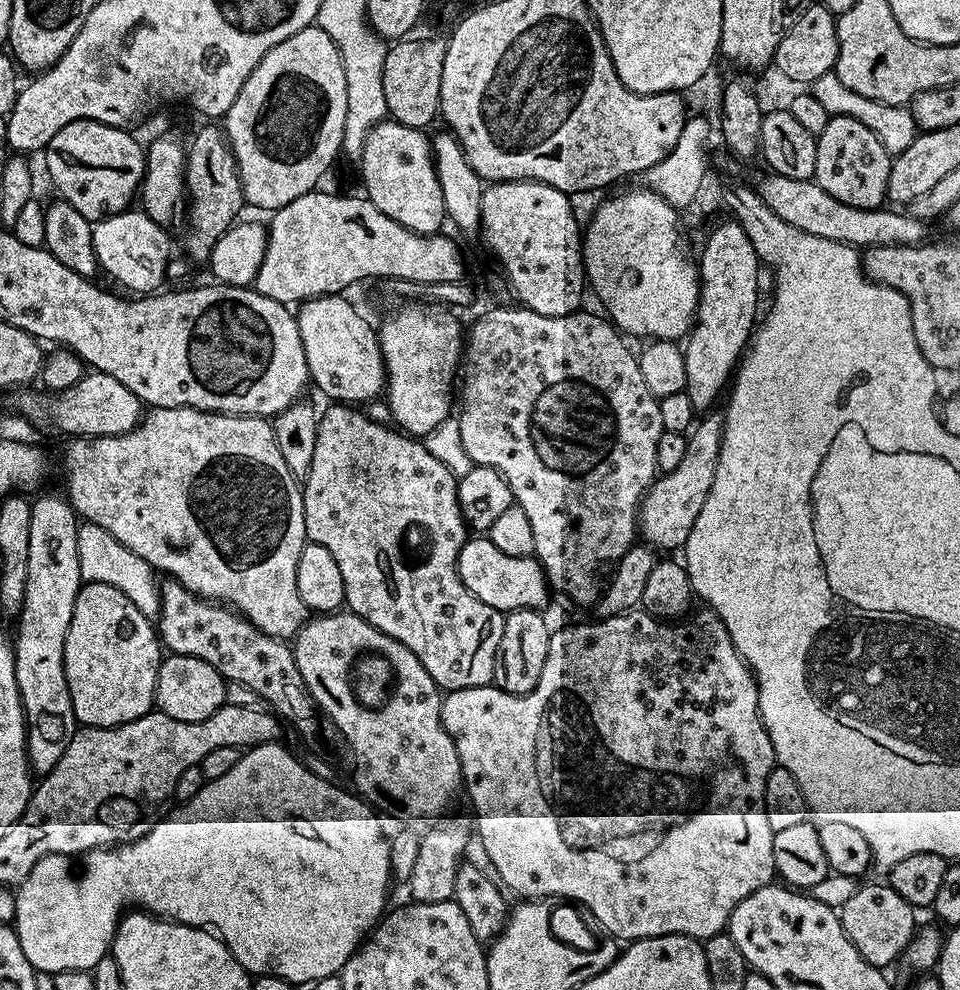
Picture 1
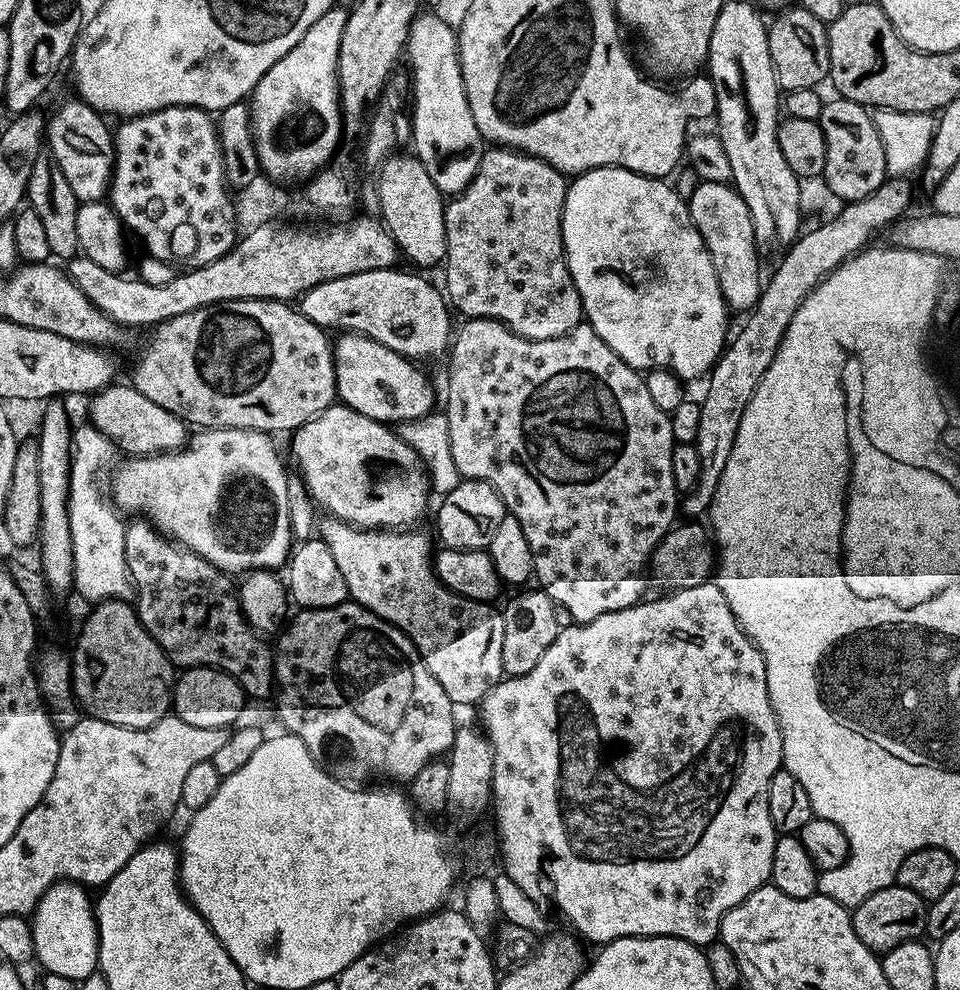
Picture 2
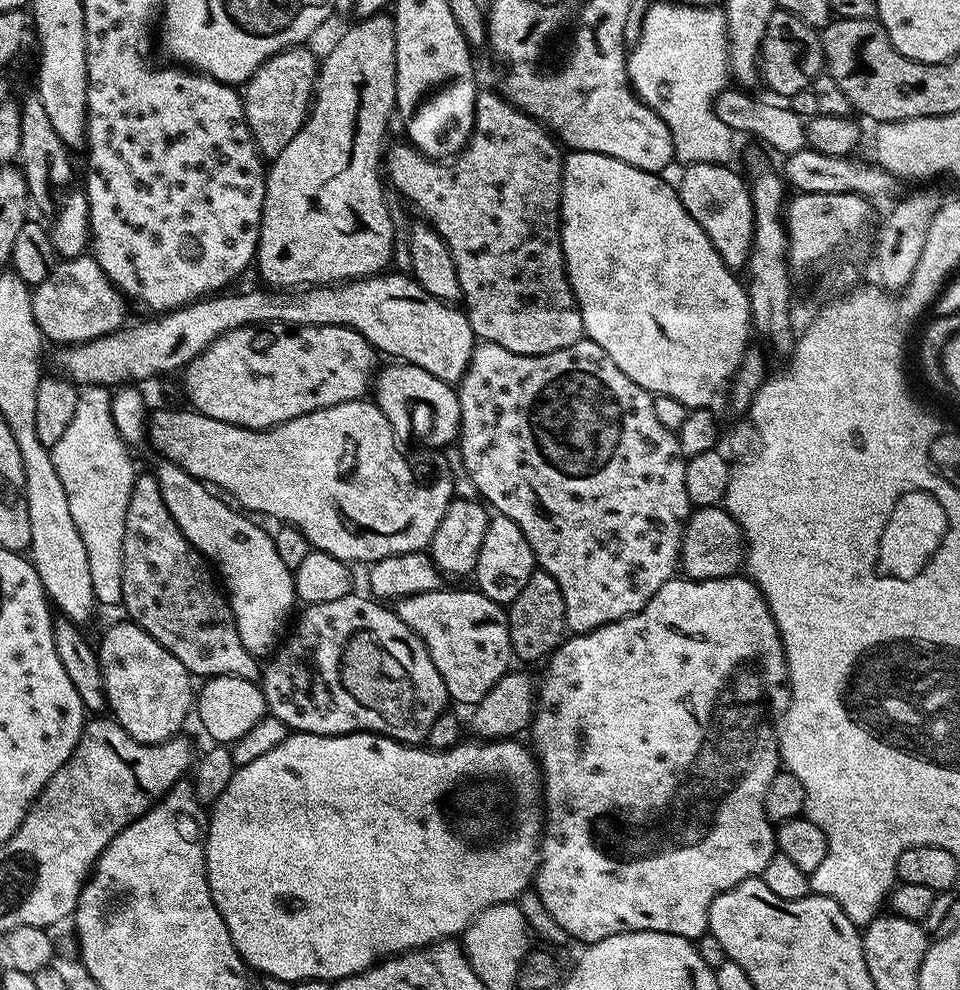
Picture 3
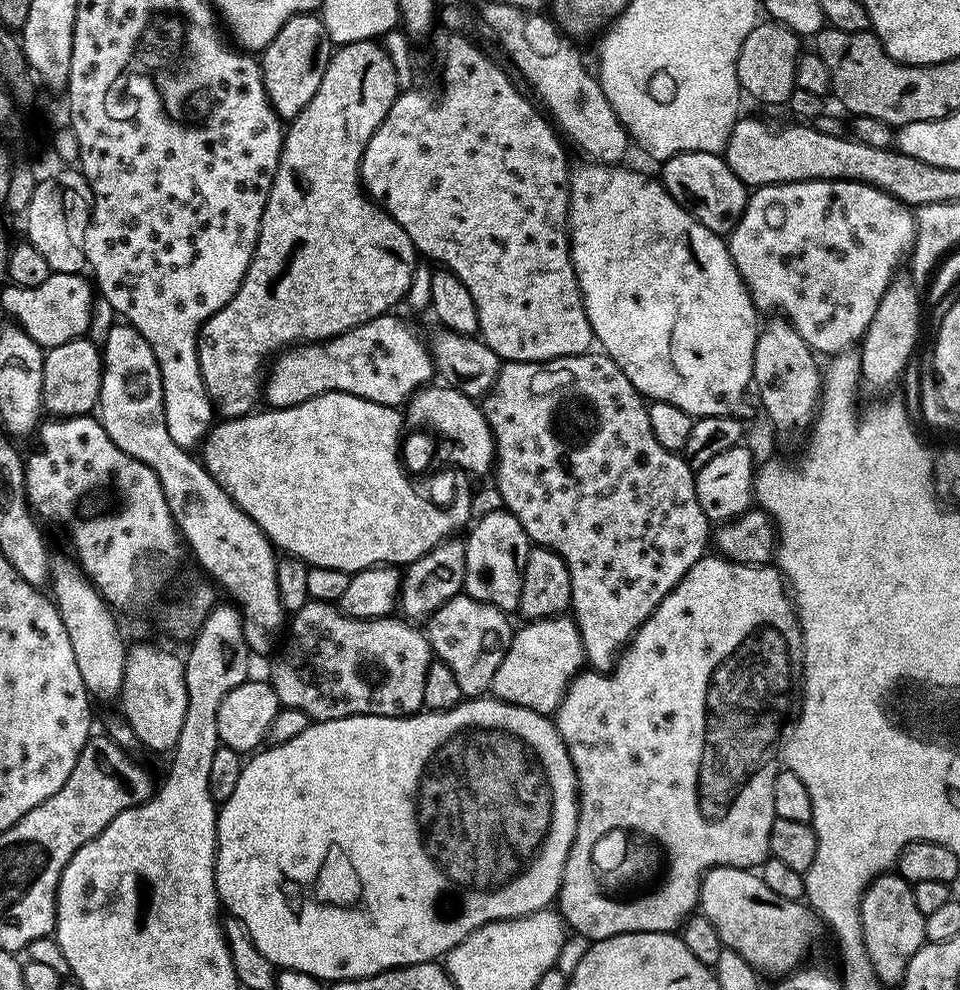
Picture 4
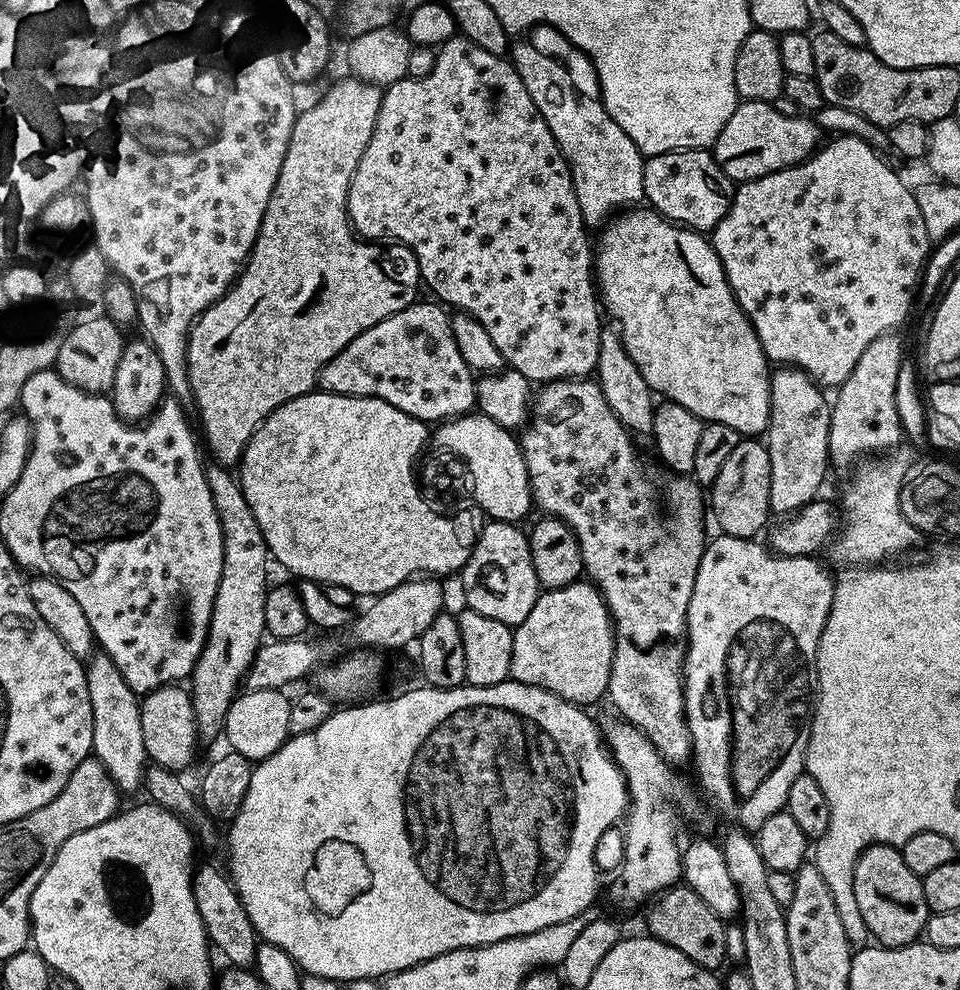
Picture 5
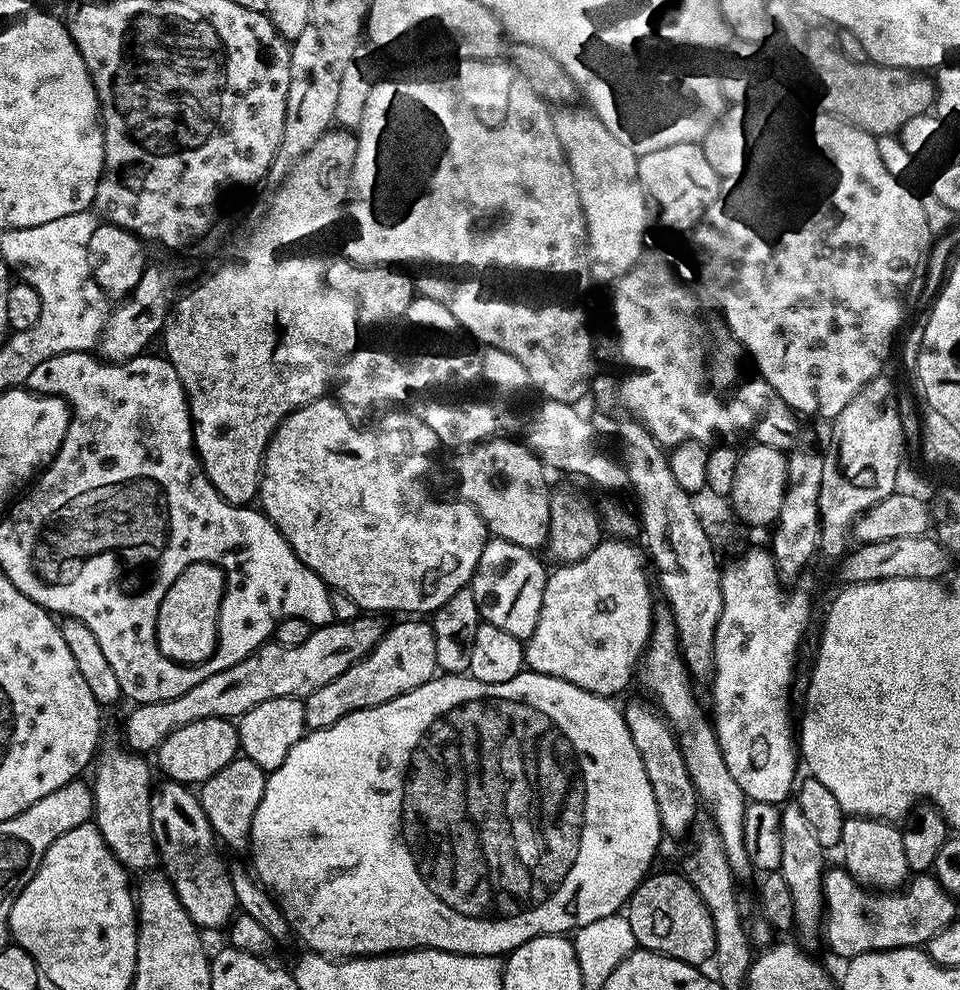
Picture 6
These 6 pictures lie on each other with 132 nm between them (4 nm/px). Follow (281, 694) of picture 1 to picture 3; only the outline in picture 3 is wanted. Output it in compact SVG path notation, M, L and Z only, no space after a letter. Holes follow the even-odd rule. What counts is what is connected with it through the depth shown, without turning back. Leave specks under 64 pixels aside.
M144 471L132 484L130 502L126 506L120 604L128 611L127 619L170 650L193 677L261 679L261 665L257 657L242 646L232 607L218 587L209 561L184 537L170 510L166 510L159 479Z

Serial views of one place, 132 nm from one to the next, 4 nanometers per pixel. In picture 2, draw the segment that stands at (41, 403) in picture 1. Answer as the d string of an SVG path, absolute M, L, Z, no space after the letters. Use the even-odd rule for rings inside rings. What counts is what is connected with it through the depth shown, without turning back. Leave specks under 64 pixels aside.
M113 382L100 389L91 397L87 419L106 438L110 438L121 453L129 457L157 456L160 452L176 452L183 448L190 436L189 425L178 419L170 410L162 410L155 402L150 402L131 383Z

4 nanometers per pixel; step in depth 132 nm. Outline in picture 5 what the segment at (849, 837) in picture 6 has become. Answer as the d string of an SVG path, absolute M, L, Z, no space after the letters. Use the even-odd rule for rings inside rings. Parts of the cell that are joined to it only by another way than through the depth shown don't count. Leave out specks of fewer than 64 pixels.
M871 844L858 858L854 866L854 902L858 902L869 937L886 948L917 943L930 915L924 897L924 881L906 866L906 858L902 858L895 844Z

